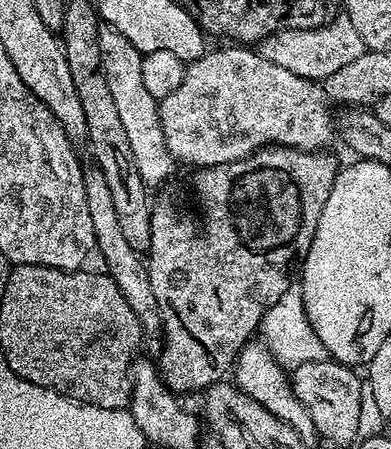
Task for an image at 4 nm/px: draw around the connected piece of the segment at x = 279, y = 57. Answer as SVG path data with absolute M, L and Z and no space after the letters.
M337 16L324 26L315 26L309 30L280 30L269 38L261 38L258 43L258 53L263 58L286 68L286 72L294 72L313 80L323 80L338 72L338 68L344 63L358 60L365 49L362 36L358 36L358 28L354 28L354 24L350 24L346 16Z

